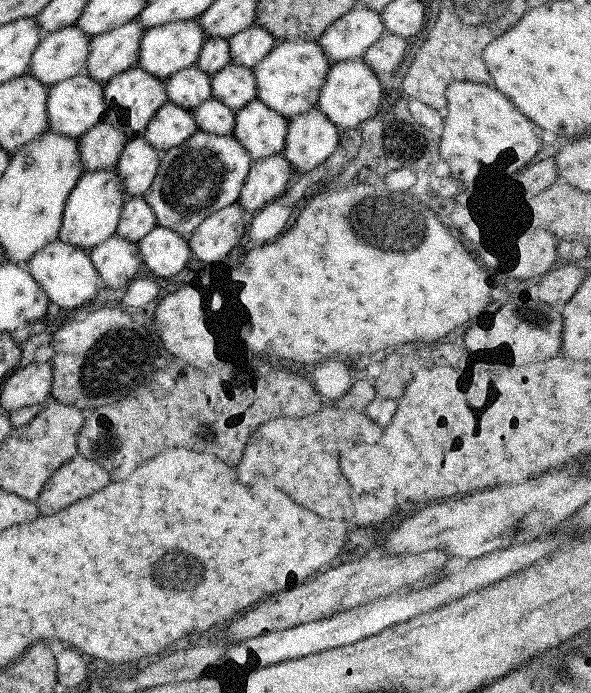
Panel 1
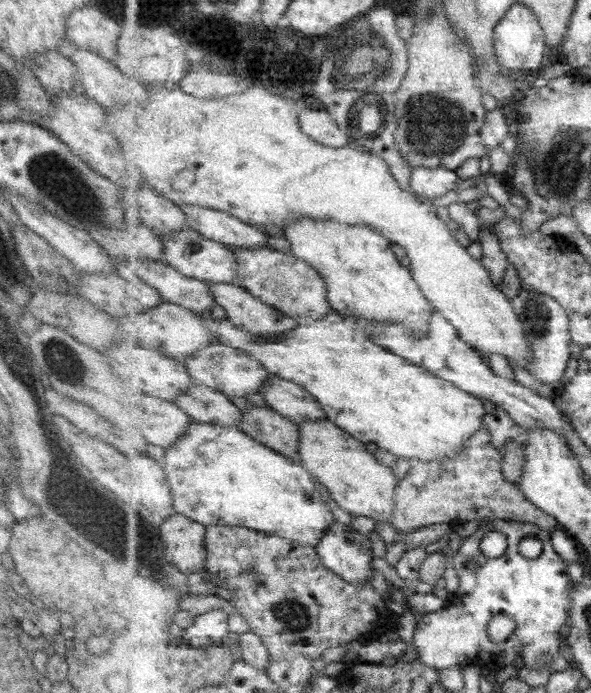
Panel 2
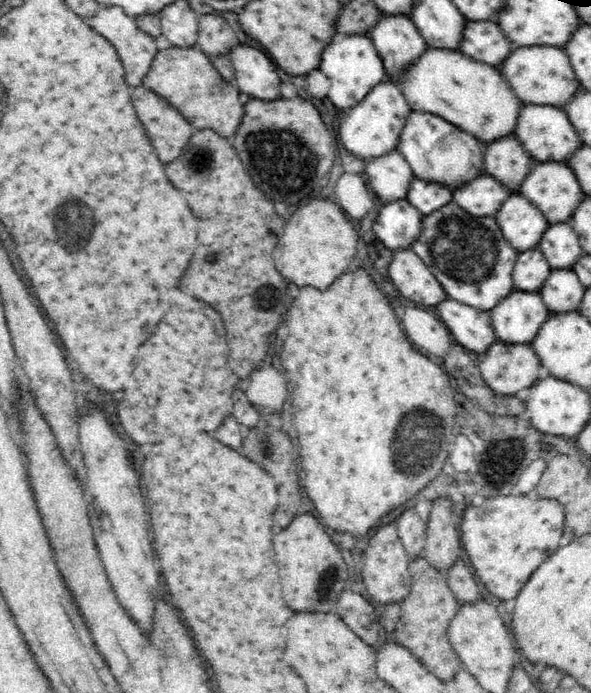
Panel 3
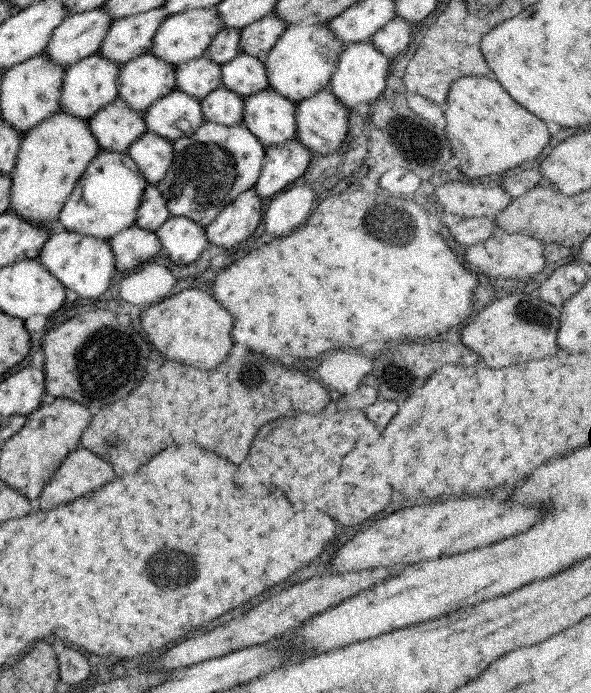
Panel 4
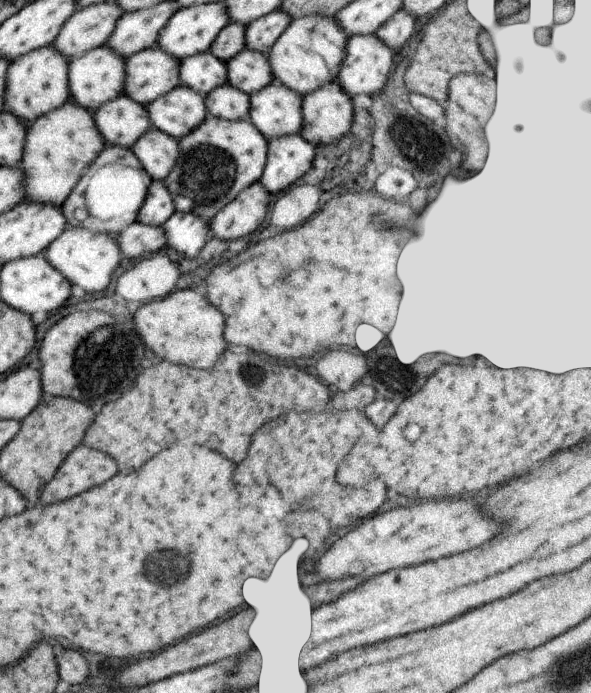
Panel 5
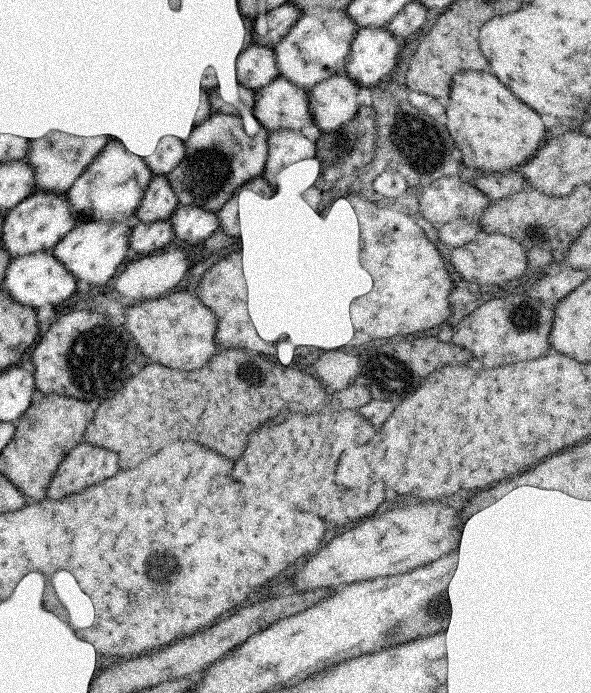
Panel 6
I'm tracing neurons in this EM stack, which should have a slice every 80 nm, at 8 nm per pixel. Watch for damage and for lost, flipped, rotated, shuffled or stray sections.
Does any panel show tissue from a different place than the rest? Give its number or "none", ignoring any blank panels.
2

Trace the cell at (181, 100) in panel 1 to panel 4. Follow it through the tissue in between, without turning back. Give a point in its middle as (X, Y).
(198, 78)

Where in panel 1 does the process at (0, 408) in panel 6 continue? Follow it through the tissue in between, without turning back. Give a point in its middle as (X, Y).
(30, 387)

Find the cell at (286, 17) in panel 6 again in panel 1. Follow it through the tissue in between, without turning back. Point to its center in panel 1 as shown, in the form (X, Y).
(248, 48)

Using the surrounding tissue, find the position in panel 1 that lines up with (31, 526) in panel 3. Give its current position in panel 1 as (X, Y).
(476, 610)

